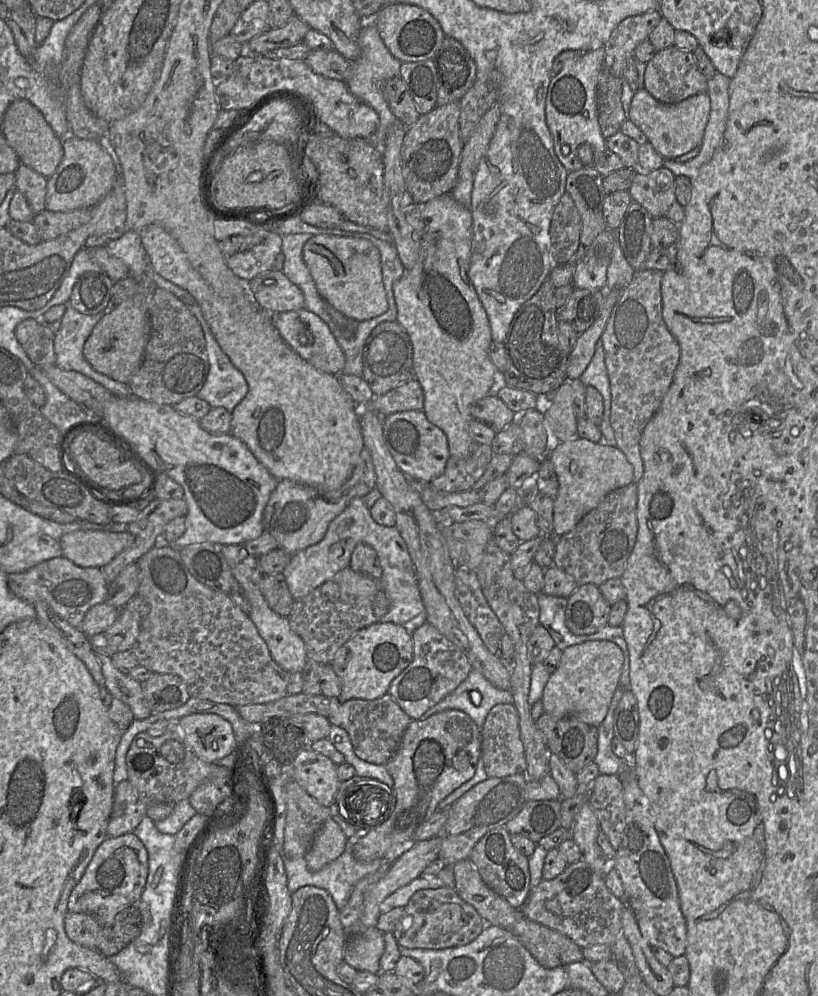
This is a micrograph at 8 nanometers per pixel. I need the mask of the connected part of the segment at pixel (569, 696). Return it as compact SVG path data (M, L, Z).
M588 640L566 647L558 668L551 673L542 695L544 712L554 717L572 716L594 727L604 720L622 673L624 656L610 640Z

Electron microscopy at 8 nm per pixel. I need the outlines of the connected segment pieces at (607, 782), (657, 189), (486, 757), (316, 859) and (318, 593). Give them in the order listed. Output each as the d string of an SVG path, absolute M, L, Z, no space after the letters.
M599 774L591 783L589 803L600 824L600 830L617 851L626 827L624 791L617 774Z
M666 167L650 172L637 171L628 189L632 201L643 206L653 218L665 217L676 201L675 177Z
M496 704L487 714L481 730L481 759L488 778L526 773L525 750L520 738L518 712L512 704Z
M332 817L328 818L316 833L312 845L305 854L307 868L317 872L336 860L347 848L348 838Z
M348 566L307 596L295 600L287 618L292 629L303 640L308 659L320 664L330 664L339 648L355 632L377 623L389 607L390 602L379 580Z

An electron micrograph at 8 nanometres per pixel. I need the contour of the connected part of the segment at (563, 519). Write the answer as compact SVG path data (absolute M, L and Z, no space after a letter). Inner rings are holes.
M583 438L560 443L548 458L559 482L553 504L553 535L561 536L572 530L581 518L596 507L612 490L633 482L633 466L616 446L604 442L594 443Z

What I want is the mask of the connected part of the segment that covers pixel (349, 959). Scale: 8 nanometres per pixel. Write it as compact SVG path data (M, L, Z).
M376 927L348 938L343 961L357 971L379 974L380 958L384 952L384 933Z

